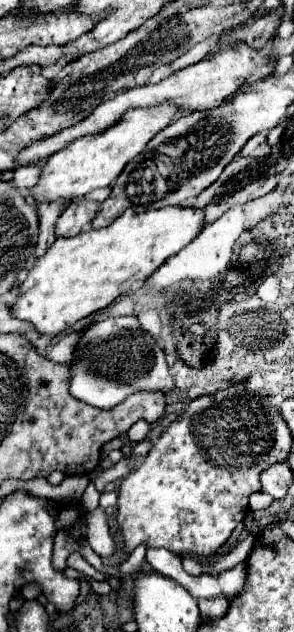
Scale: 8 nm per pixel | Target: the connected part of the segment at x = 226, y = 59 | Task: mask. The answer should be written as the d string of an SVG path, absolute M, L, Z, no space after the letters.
M236 42L236 46L220 46L220 50L216 54L212 54L210 58L204 58L198 64L192 64L184 70L178 70L174 76L170 76L158 84L144 84L144 86L132 88L124 94L118 94L112 100L102 102L86 120L78 122L76 126L70 126L70 128L66 128L66 130L62 130L50 138L44 138L44 140L30 144L28 148L24 148L20 152L18 164L34 164L46 156L52 156L56 150L68 146L70 142L74 142L86 134L98 134L98 132L114 126L120 120L120 116L130 108L150 108L150 106L156 106L160 102L166 102L166 100L178 104L182 110L216 108L216 106L220 106L220 102L226 96L234 94L242 84L266 78L272 72L274 62L276 62L276 58L270 58L266 52L260 52L260 50L252 50L252 46L244 46L244 42Z

